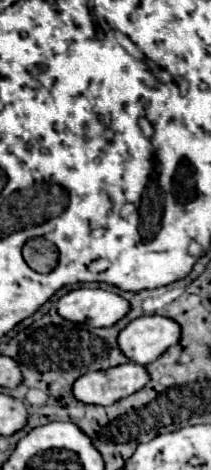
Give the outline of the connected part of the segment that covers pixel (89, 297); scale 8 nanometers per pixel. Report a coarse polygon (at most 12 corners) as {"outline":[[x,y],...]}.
{"outline":[[101,288],[71,290],[57,302],[65,320],[109,328],[131,306]]}

